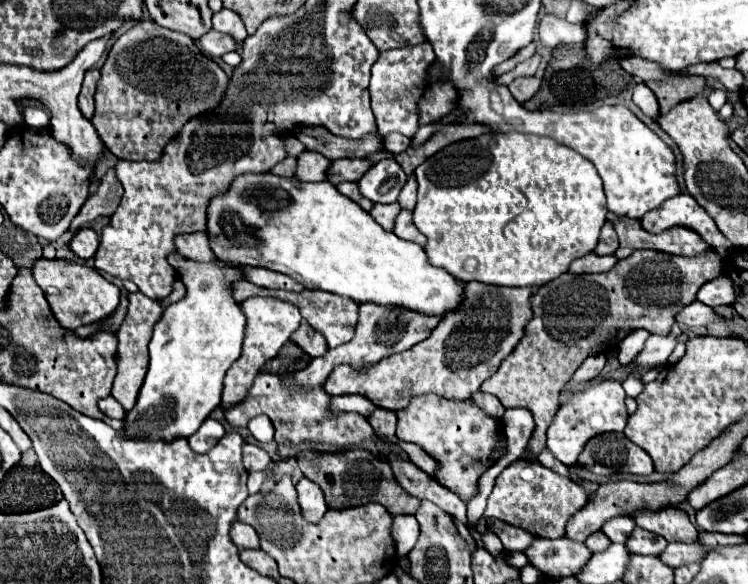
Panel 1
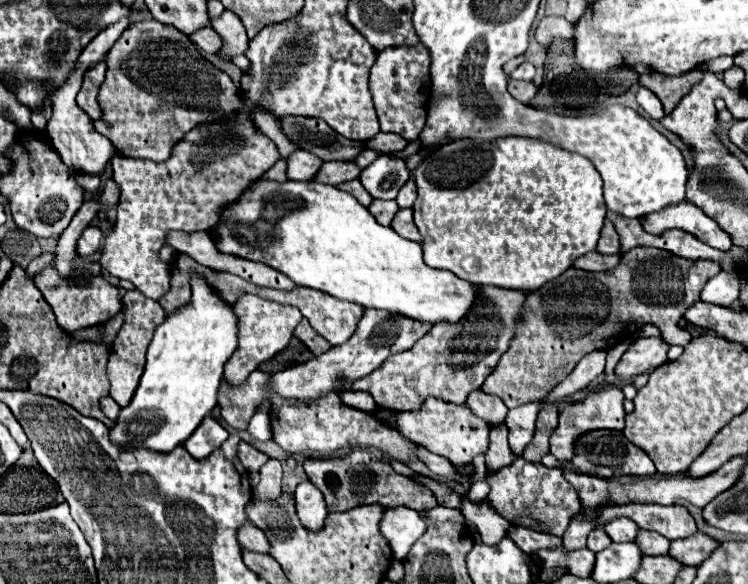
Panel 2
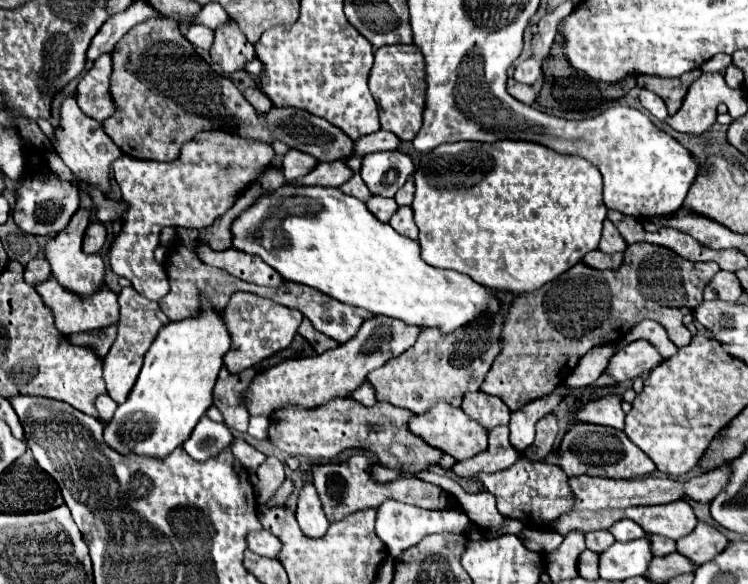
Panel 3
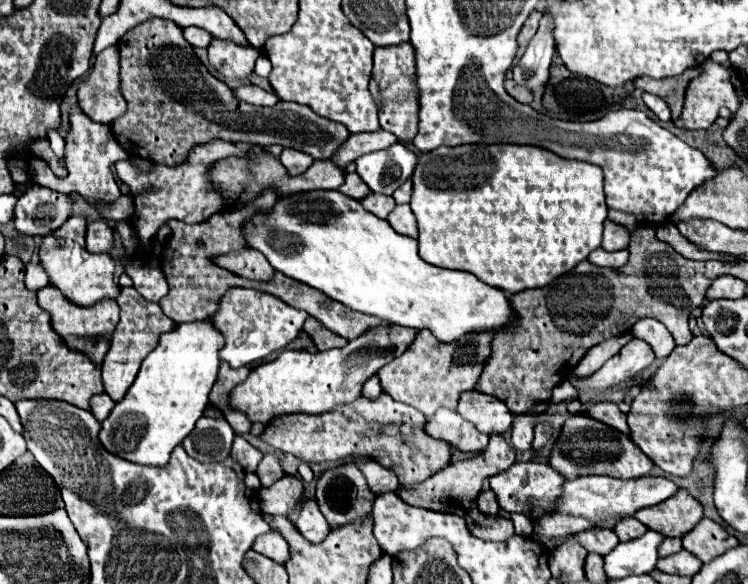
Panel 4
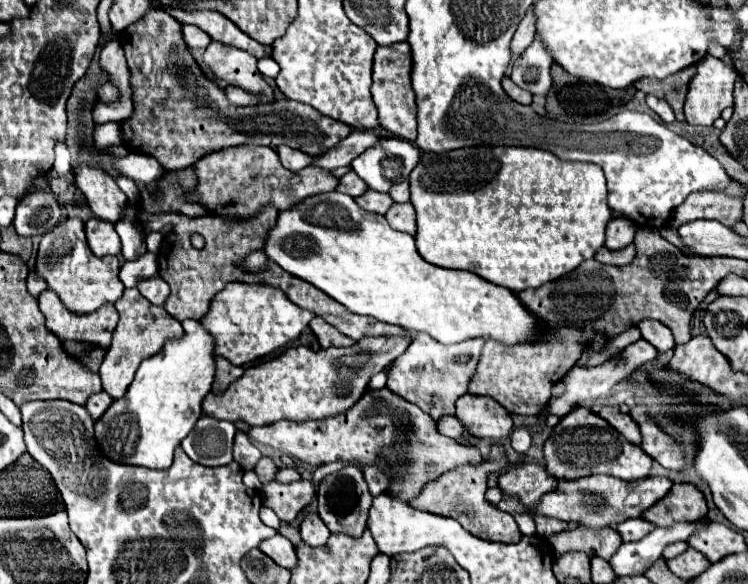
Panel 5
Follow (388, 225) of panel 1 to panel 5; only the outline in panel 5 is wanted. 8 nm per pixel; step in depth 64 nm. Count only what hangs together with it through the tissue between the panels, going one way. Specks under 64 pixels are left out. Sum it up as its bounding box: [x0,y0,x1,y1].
[356,190,394,214]

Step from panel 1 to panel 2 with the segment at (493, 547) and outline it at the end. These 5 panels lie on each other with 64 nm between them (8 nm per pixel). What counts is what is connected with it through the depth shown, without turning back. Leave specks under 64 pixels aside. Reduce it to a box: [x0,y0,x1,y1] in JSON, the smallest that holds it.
[462,496,512,545]

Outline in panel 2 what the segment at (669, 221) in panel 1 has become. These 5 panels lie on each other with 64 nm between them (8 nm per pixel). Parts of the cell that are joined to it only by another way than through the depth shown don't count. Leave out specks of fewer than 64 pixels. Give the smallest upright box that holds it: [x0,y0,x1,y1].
[642,200,732,252]

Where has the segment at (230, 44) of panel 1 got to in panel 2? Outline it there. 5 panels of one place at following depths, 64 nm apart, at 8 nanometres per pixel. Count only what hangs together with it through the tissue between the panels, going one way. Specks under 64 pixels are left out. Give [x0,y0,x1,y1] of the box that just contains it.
[190,26,222,54]

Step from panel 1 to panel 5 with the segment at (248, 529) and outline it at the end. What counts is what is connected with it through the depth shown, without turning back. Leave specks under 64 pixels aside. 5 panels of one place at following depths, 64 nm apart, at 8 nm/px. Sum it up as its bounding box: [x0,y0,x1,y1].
[258,534,296,568]

